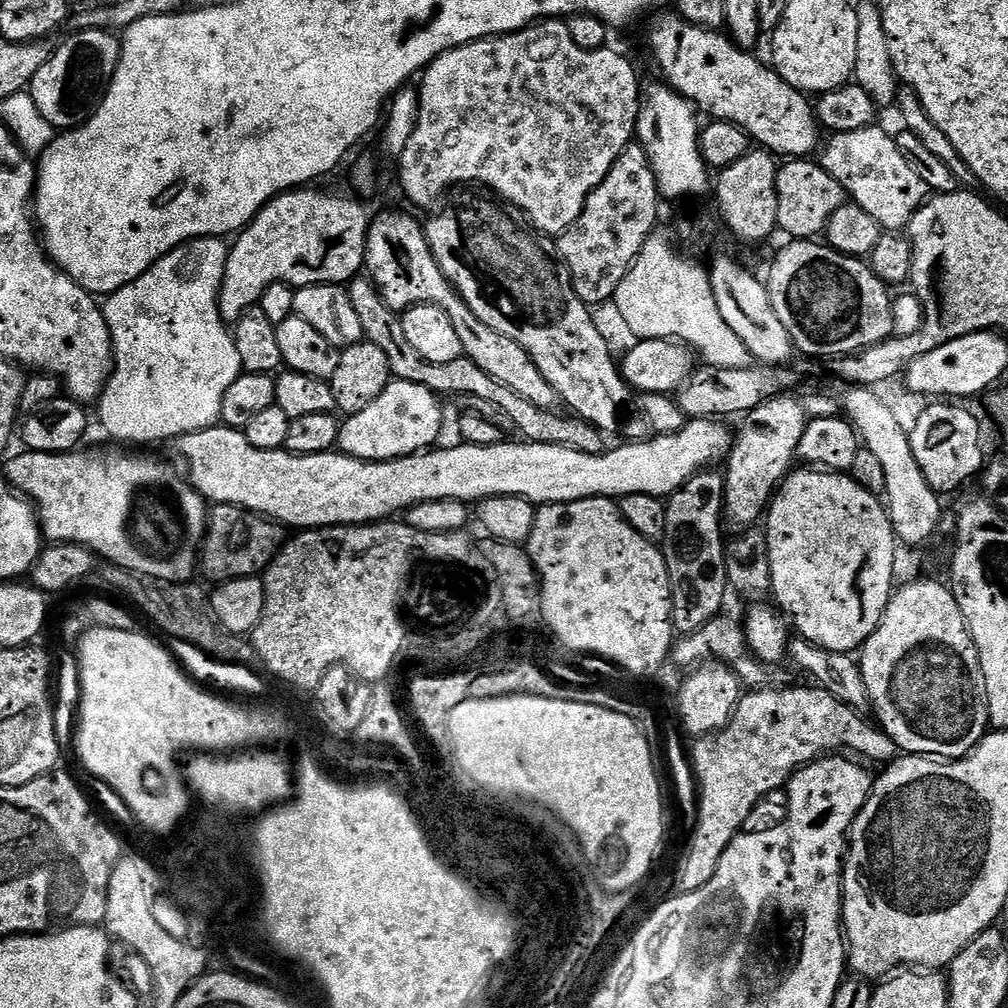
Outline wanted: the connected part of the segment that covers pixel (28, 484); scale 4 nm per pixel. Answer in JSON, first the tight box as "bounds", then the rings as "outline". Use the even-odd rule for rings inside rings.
{"bounds":[2,450,209,581],"outline":[[[24,450],[21,456],[13,455],[7,461],[9,464],[2,476],[38,509],[41,533],[47,539],[49,536],[49,541],[80,544],[92,549],[101,561],[149,580],[191,581],[192,571],[195,573],[198,568],[198,553],[208,522],[209,509],[204,497],[181,477],[180,481],[171,466],[160,460],[140,460],[136,456],[119,456],[116,452],[104,457],[100,452],[84,451],[55,456]]]}

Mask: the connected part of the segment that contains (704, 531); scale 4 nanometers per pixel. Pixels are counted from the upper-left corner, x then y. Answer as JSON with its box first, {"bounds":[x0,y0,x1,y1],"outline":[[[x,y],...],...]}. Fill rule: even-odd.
{"bounds":[662,470,729,636],"outline":[[[705,470],[667,497],[666,530],[662,551],[670,578],[672,626],[680,636],[688,636],[706,626],[725,611],[724,595],[729,595],[726,536],[720,533],[724,511],[724,472]]]}

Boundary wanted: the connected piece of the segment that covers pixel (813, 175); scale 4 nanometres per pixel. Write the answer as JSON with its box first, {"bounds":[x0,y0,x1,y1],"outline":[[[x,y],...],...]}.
{"bounds":[776,158,846,240],"outline":[[[792,158],[776,169],[778,200],[778,228],[792,240],[810,240],[819,237],[830,222],[830,214],[846,203],[843,186],[824,167],[812,158]]]}

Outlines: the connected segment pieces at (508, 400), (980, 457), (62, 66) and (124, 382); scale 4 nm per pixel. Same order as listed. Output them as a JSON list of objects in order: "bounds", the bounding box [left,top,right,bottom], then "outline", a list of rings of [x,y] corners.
[{"bounds":[347,278,605,454],"outline":[[[357,278],[347,285],[350,302],[354,304],[354,311],[358,314],[359,321],[362,322],[364,340],[382,349],[382,354],[386,354],[386,362],[390,362],[390,370],[393,377],[406,382],[414,382],[418,386],[426,386],[432,392],[444,396],[461,396],[467,398],[483,398],[485,402],[494,402],[510,418],[513,429],[521,432],[525,441],[534,444],[557,444],[573,448],[586,454],[598,454],[605,451],[605,437],[592,424],[577,418],[572,414],[565,414],[560,410],[550,408],[539,408],[534,406],[534,402],[526,402],[520,394],[514,394],[506,386],[502,386],[486,370],[482,370],[474,361],[467,356],[459,356],[454,362],[445,364],[427,364],[425,360],[420,360],[418,354],[406,342],[406,334],[400,325],[401,317],[393,312],[391,308],[384,305],[380,299],[380,294],[372,281],[367,278]]]},{"bounds":[908,402,986,494],"outline":[[[932,402],[928,409],[910,424],[908,437],[910,438],[910,450],[914,452],[914,458],[918,458],[918,466],[930,482],[930,486],[938,494],[944,492],[956,492],[967,480],[972,480],[981,475],[986,467],[986,455],[984,456],[984,444],[980,441],[980,424],[972,412],[959,408],[956,402]]]},{"bounds":[30,28,121,130],"outline":[[[89,28],[87,30],[76,30],[71,34],[73,36],[61,48],[59,45],[53,51],[52,56],[46,62],[46,66],[42,66],[42,70],[38,70],[38,74],[34,74],[30,85],[30,94],[34,98],[42,118],[46,118],[46,122],[50,122],[53,128],[57,130],[78,128],[96,113],[98,106],[104,100],[104,95],[108,92],[108,87],[114,78],[116,67],[120,61],[121,41],[117,37],[115,40],[112,37],[115,35],[111,31],[103,28]]]},{"bounds":[94,236,242,444],"outline":[[[201,236],[199,240],[179,244],[173,252],[167,252],[141,276],[134,278],[134,282],[122,286],[105,299],[108,301],[103,301],[102,311],[112,335],[112,371],[108,374],[108,381],[104,383],[99,400],[95,401],[94,409],[96,408],[96,416],[100,419],[106,435],[113,436],[124,444],[156,444],[159,440],[175,441],[181,436],[189,436],[191,432],[215,428],[221,423],[222,398],[226,390],[230,390],[230,386],[234,386],[236,379],[242,375],[242,358],[238,358],[236,337],[230,331],[229,325],[220,317],[220,287],[228,261],[228,249],[229,245],[219,236]]]}]

